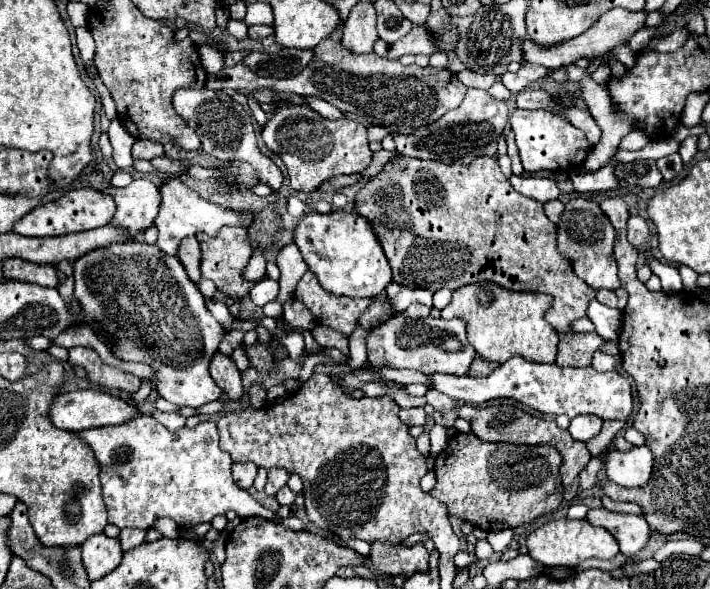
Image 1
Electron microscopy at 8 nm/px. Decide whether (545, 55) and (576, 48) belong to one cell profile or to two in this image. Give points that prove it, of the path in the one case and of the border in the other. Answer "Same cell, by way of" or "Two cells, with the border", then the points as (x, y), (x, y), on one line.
Same cell, by way of (561, 50)

